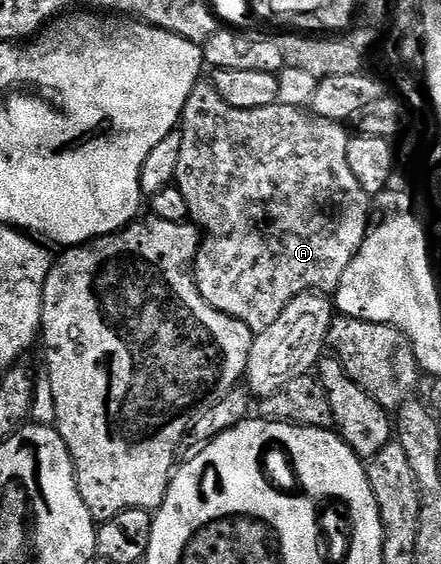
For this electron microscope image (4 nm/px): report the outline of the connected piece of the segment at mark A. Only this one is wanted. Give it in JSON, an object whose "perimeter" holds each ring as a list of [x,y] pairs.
{"perimeter":[[[198,83],[194,87],[194,91],[190,91],[190,99],[186,99],[184,114],[180,117],[178,126],[180,153],[178,152],[176,157],[178,188],[182,191],[182,195],[188,197],[191,216],[197,217],[197,219],[195,218],[197,222],[204,221],[207,217],[224,217],[224,225],[212,221],[208,226],[203,226],[200,249],[196,252],[194,262],[194,280],[202,299],[206,299],[206,303],[210,307],[246,323],[246,327],[250,327],[253,334],[258,334],[266,331],[266,327],[270,327],[270,323],[274,323],[274,319],[278,319],[278,315],[282,315],[282,311],[286,311],[288,304],[298,295],[313,291],[325,295],[335,294],[342,275],[345,274],[364,241],[363,235],[367,229],[366,221],[370,218],[369,196],[358,183],[358,179],[348,172],[345,162],[350,133],[349,130],[344,130],[347,128],[341,122],[327,121],[304,109],[295,109],[279,103],[239,109],[238,106],[231,105],[214,86],[204,84]]]}

